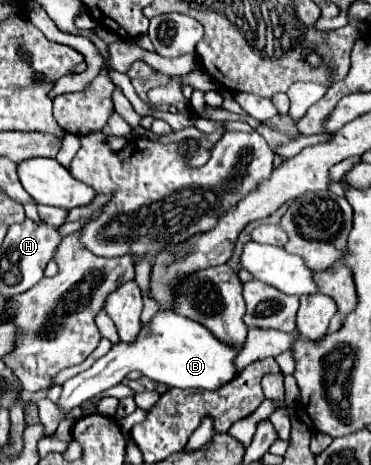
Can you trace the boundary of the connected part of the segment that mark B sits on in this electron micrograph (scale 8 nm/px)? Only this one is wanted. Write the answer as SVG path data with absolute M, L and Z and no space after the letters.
M158 310L150 322L142 324L134 344L124 342L114 344L112 350L100 360L96 360L92 368L64 382L64 392L58 404L64 410L72 410L82 402L86 402L88 398L94 398L96 394L120 384L132 370L138 370L144 376L162 382L166 386L216 390L218 386L230 382L236 376L236 368L232 364L236 354L238 350L216 340L202 324L178 316L172 310Z

